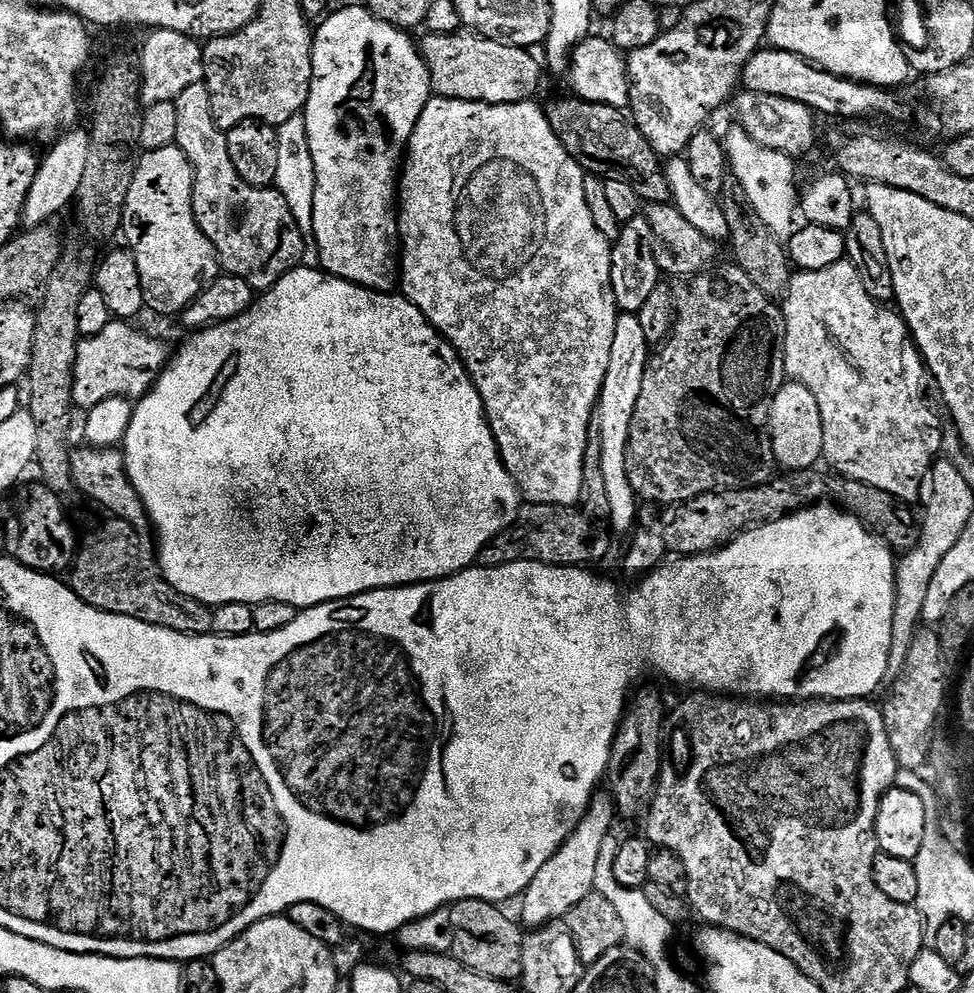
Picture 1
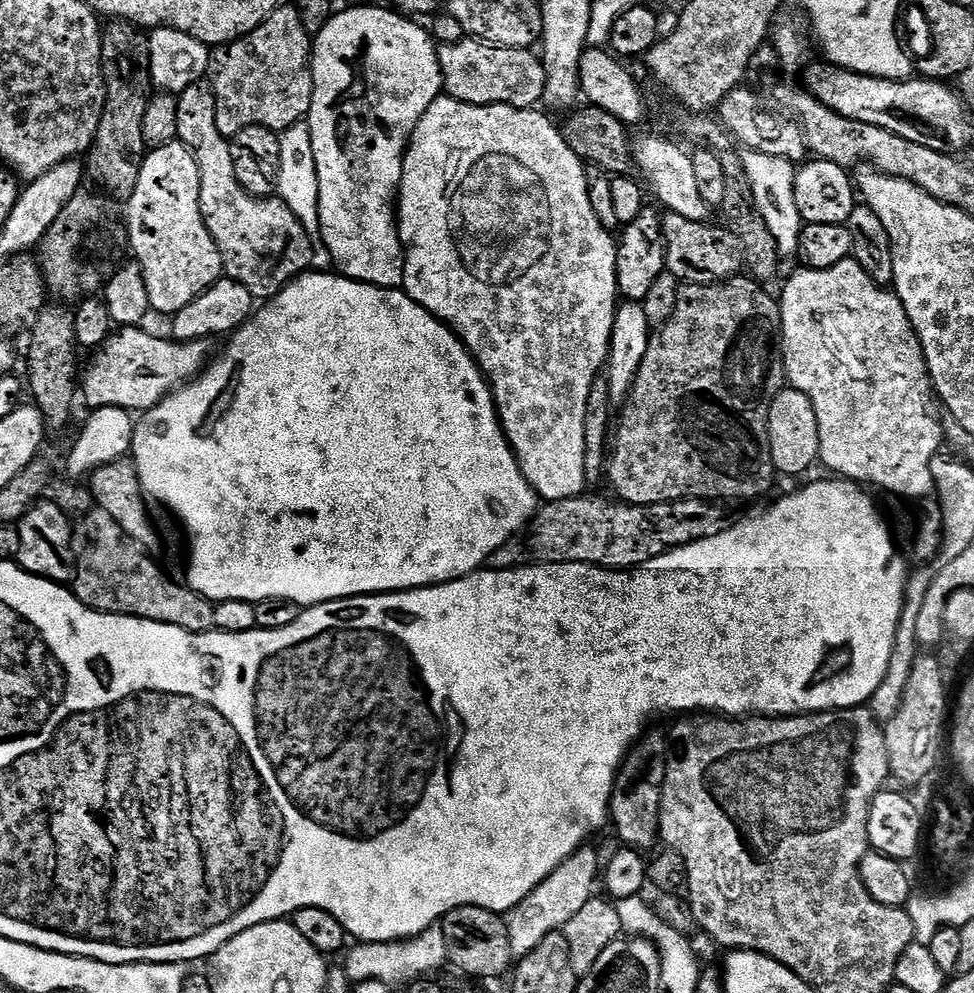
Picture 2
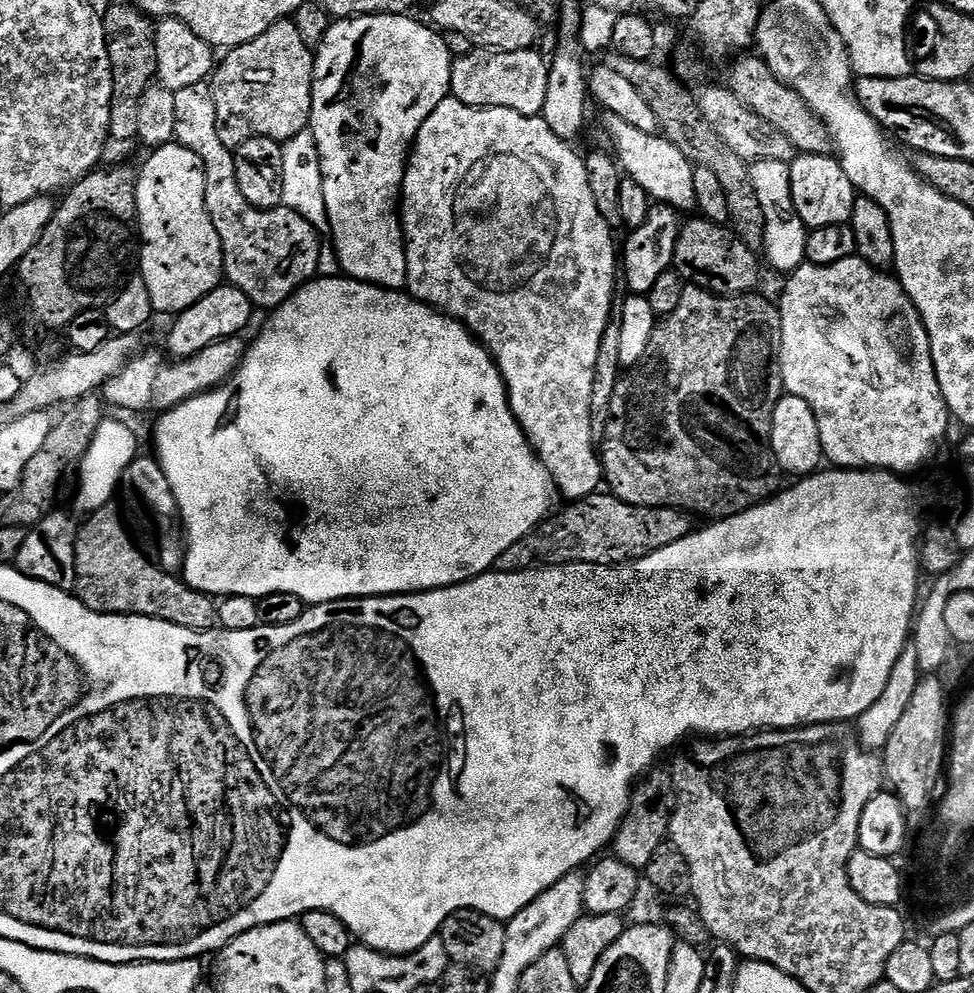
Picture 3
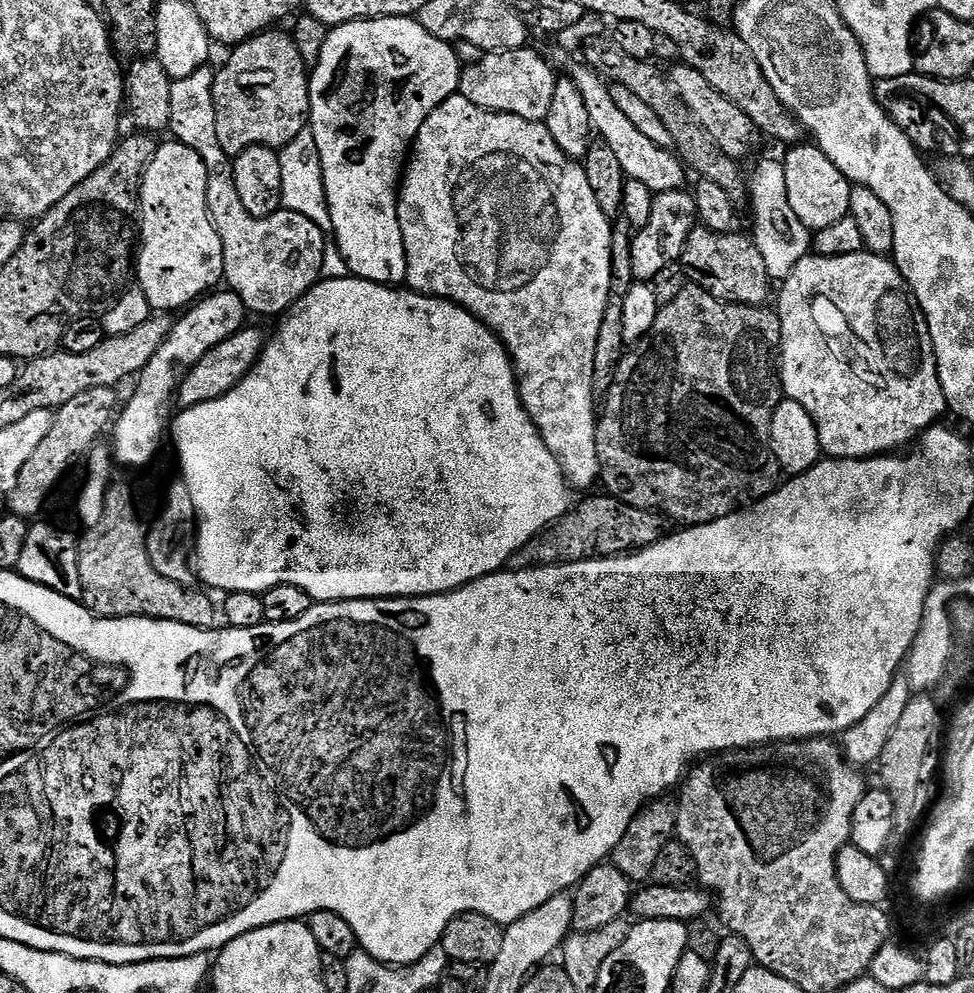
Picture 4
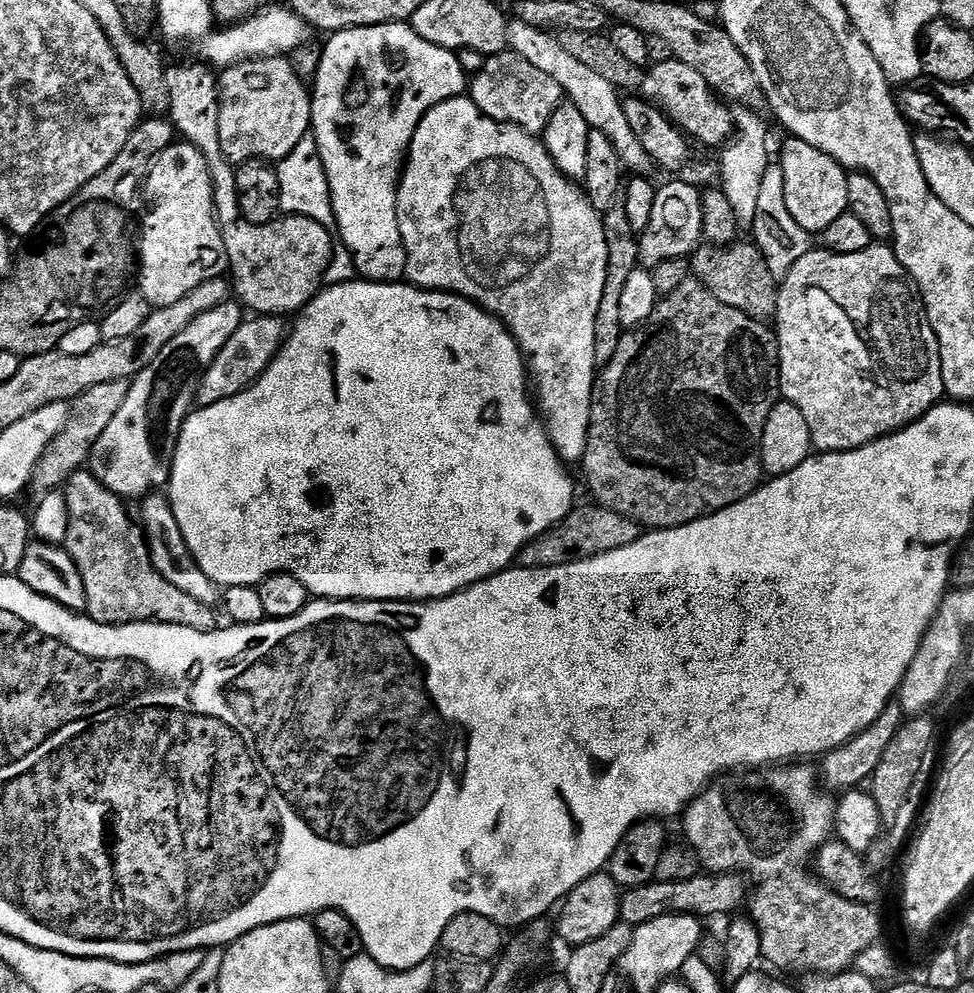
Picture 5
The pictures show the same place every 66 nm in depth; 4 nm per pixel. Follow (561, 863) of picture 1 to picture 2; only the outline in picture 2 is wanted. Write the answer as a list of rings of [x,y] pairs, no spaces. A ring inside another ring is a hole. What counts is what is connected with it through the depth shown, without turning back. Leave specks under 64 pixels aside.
[[[585,846],[575,852],[554,874],[550,874],[518,906],[514,906],[512,911],[507,913],[508,933],[510,934],[510,950],[513,957],[519,958],[530,954],[542,938],[550,934],[563,930],[566,922],[586,906],[586,902],[594,899],[595,888],[598,888],[598,877],[602,872],[602,861],[598,855],[597,849],[592,846]]]

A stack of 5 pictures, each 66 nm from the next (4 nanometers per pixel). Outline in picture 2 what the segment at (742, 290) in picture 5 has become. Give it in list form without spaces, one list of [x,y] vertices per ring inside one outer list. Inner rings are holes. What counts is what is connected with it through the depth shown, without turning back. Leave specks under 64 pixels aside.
[[[665,211],[664,222],[664,267],[674,278],[685,284],[722,284],[741,275],[745,267],[744,252],[740,240],[719,223],[690,222],[682,214]]]

